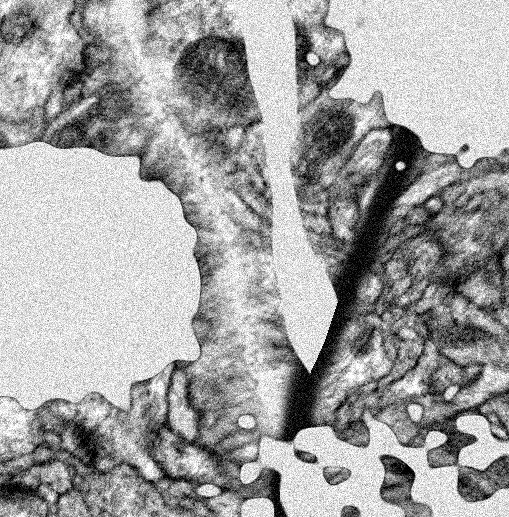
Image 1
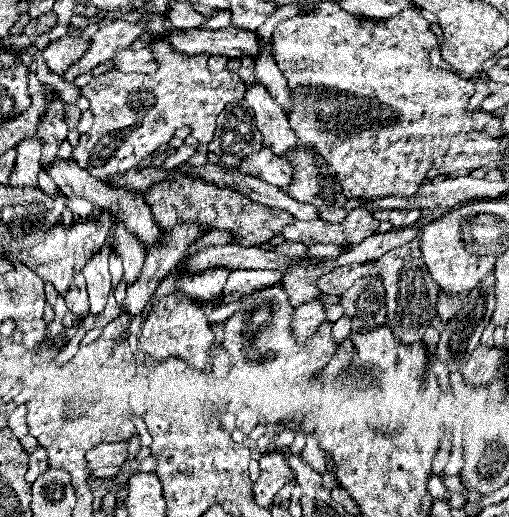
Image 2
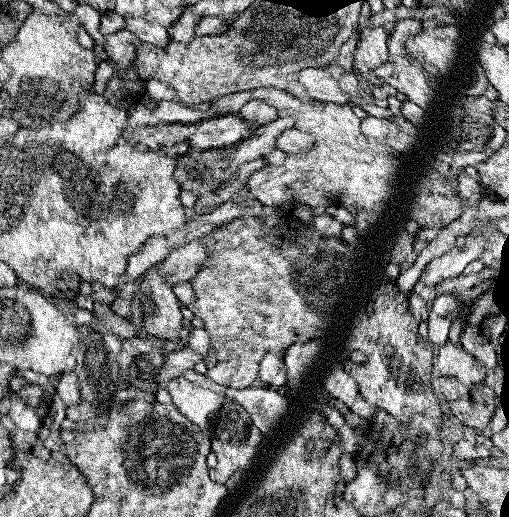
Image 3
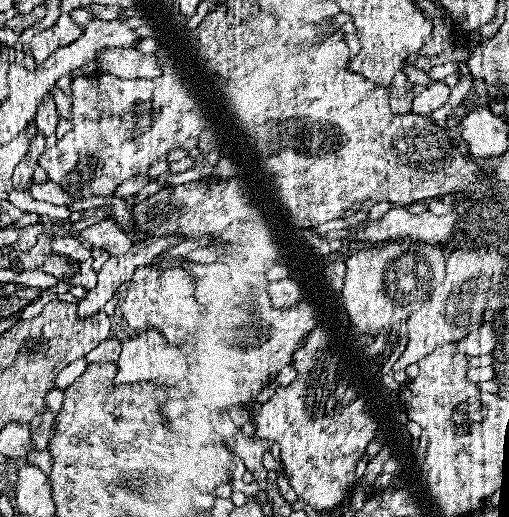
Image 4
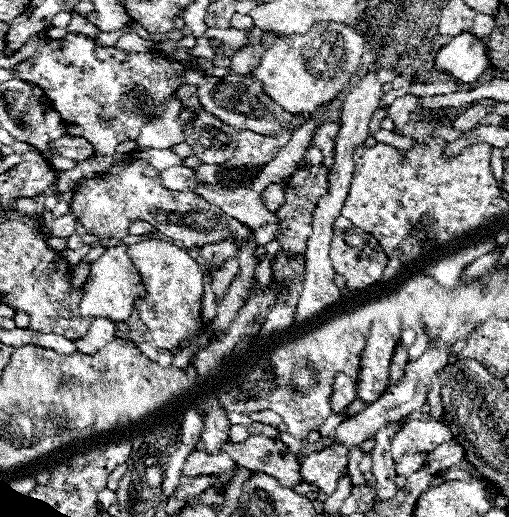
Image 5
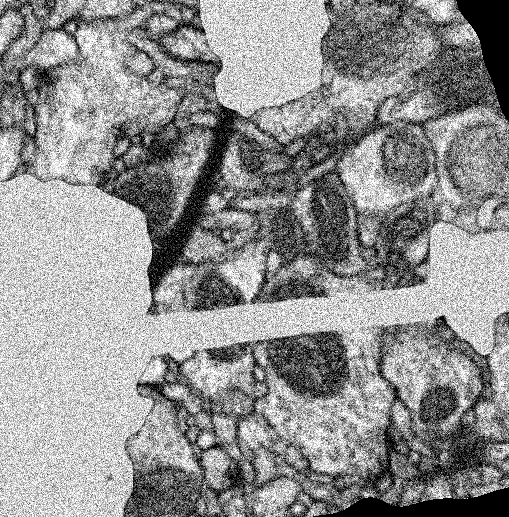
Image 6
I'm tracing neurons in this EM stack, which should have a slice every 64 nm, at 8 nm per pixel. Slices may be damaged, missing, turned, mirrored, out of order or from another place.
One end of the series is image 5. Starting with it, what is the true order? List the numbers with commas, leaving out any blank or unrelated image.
5, 2, 4, 1, 6, 3

